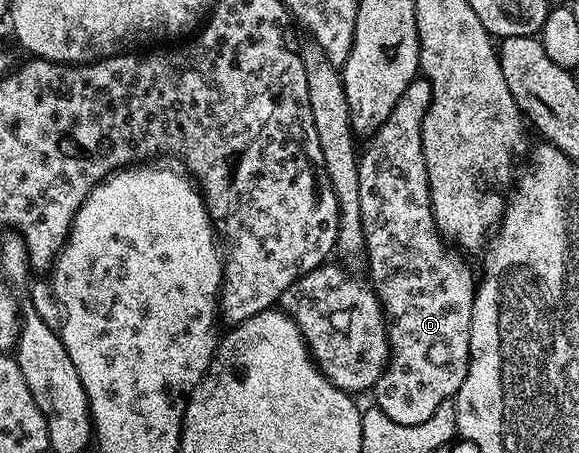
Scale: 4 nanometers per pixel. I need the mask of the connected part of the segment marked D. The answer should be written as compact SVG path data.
M417 76L406 92L402 92L398 104L394 104L394 112L390 112L386 124L367 139L368 147L359 151L358 196L362 208L366 270L372 273L370 285L384 309L388 327L388 362L374 387L374 406L395 424L404 425L422 424L444 401L453 401L458 388L462 388L470 361L470 324L478 285L474 274L472 278L471 268L459 258L461 255L455 249L446 245L432 219L428 169L420 135L422 120L431 102L432 89L428 79Z

